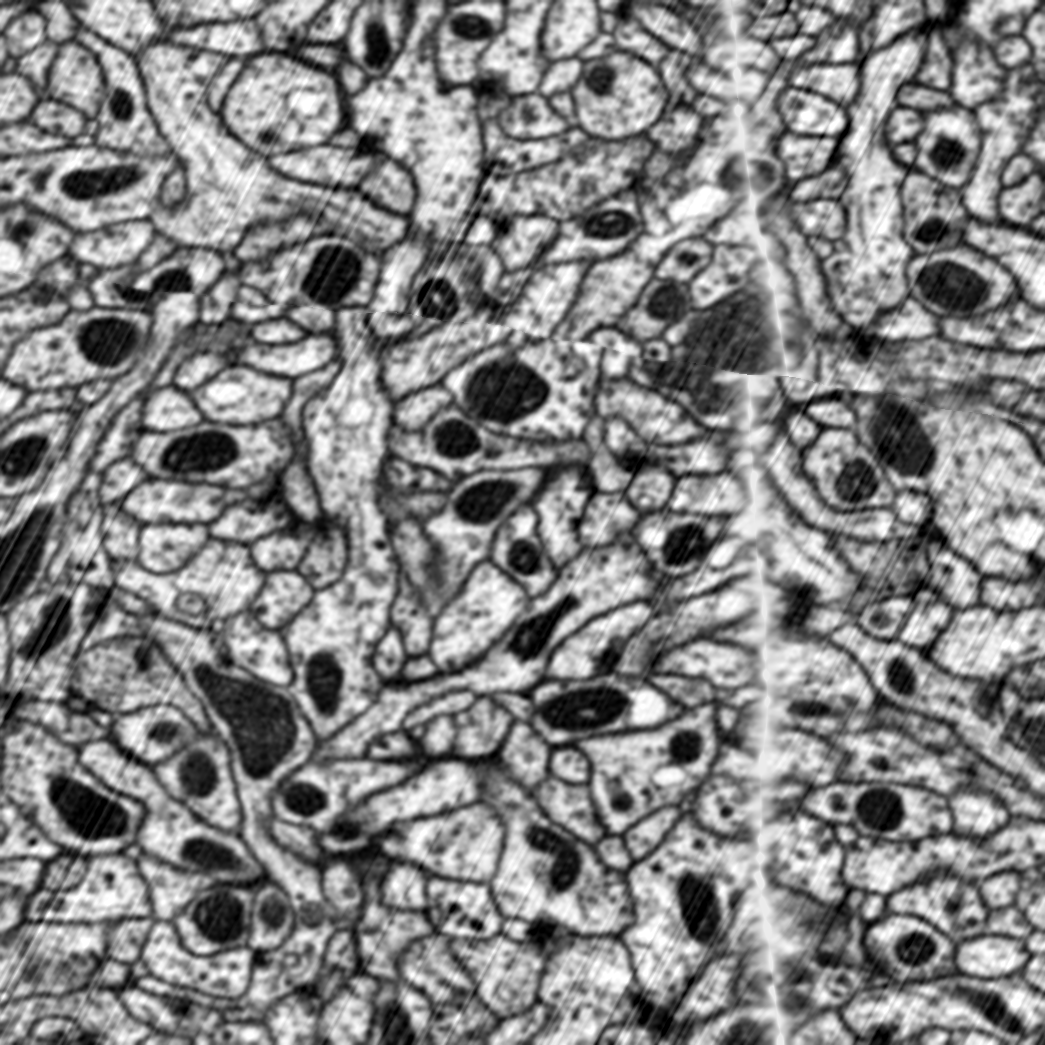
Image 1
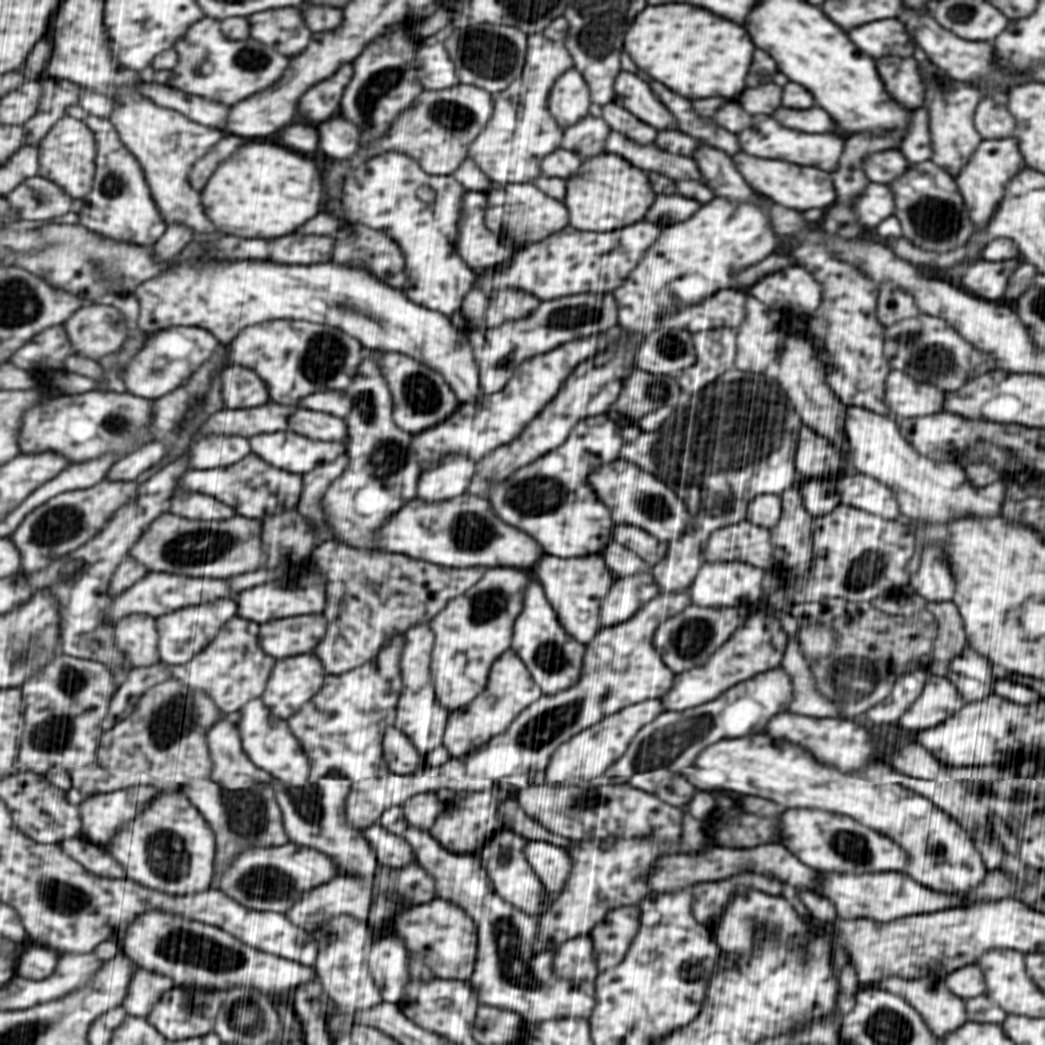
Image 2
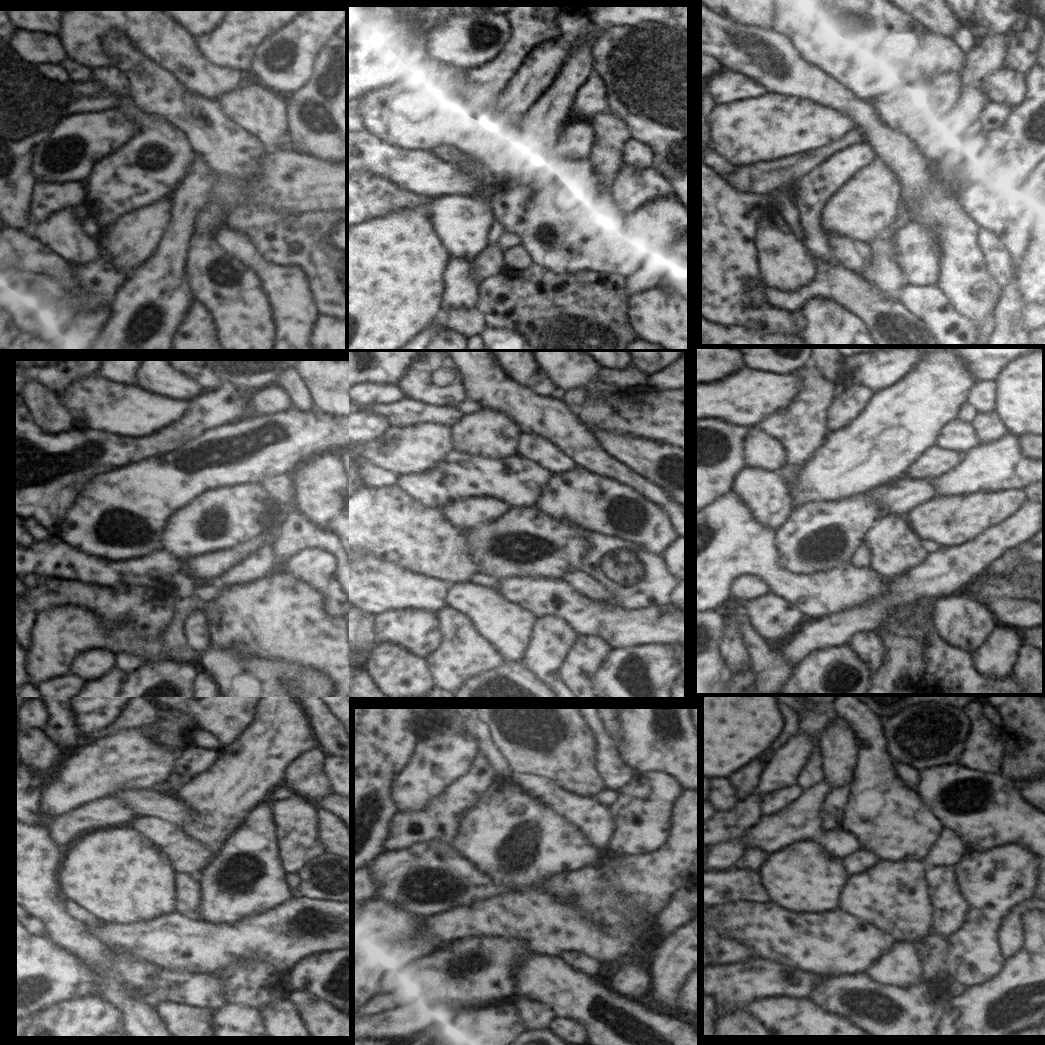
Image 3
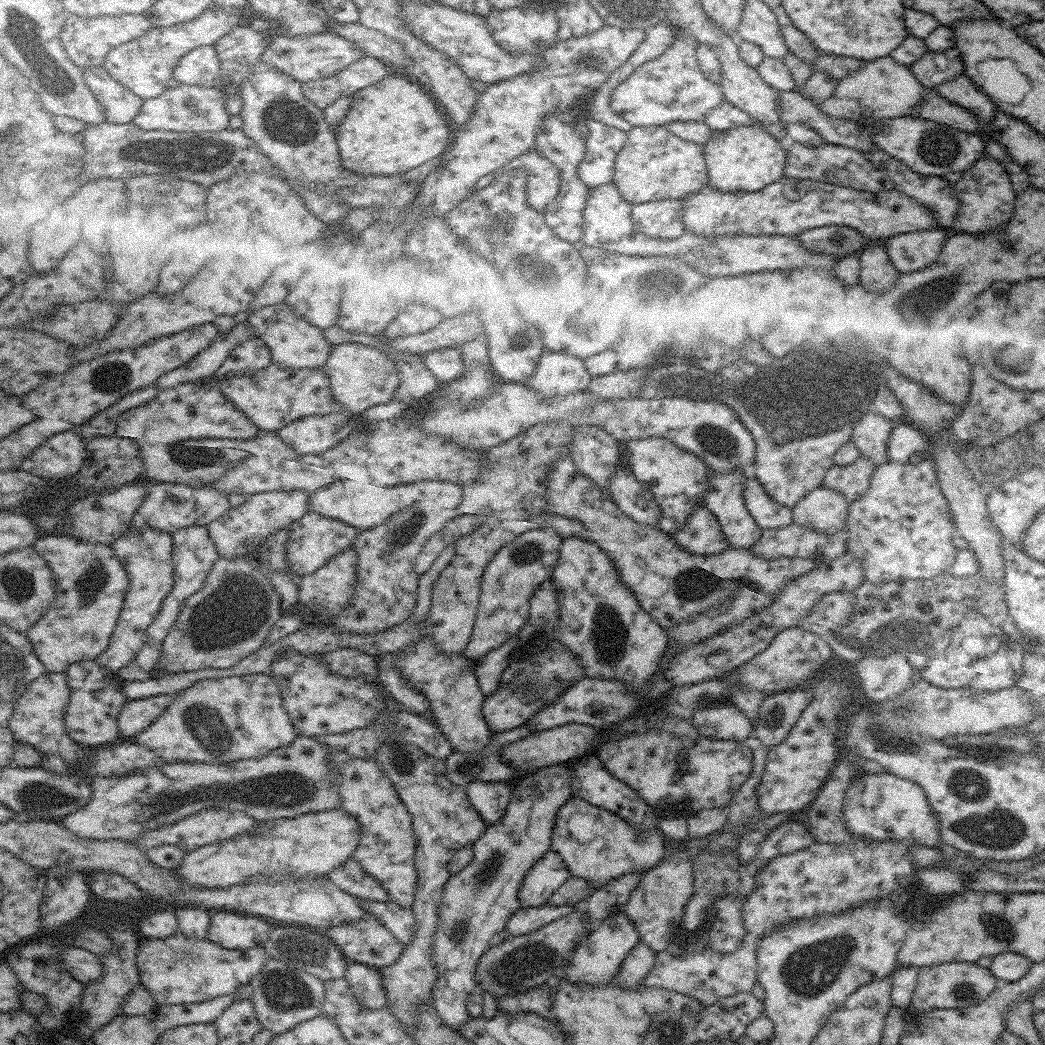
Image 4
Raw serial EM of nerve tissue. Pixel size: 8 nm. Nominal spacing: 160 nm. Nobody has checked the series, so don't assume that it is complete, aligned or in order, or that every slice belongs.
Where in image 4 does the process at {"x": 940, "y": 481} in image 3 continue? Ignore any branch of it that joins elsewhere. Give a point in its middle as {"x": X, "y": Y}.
{"x": 887, "y": 89}

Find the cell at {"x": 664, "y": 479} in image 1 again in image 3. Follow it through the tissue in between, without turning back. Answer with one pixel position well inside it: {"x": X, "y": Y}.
{"x": 677, "y": 98}

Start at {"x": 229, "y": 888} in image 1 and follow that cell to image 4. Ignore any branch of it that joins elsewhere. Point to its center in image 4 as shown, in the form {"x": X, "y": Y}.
{"x": 228, "y": 931}

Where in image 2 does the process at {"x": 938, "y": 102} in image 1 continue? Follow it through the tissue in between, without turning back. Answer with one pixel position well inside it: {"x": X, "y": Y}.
{"x": 880, "y": 167}

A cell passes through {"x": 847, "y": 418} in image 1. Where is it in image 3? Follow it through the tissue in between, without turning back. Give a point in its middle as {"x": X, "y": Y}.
{"x": 415, "y": 117}

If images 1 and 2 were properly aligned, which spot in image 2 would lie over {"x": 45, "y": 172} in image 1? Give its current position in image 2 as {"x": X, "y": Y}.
{"x": 33, "y": 250}

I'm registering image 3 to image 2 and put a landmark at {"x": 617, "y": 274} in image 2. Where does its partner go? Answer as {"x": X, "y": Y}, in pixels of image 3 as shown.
{"x": 791, "y": 953}

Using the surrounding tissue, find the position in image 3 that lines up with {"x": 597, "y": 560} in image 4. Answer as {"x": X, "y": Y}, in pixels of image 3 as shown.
{"x": 154, "y": 281}

